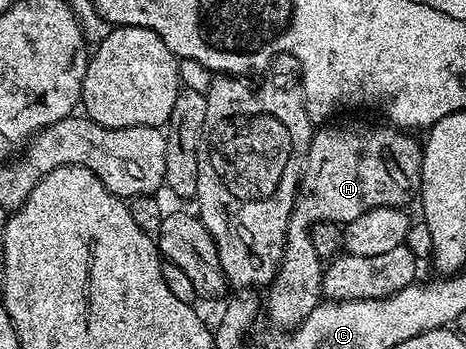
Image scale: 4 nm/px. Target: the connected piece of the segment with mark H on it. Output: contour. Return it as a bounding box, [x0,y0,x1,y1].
[290,123,423,229]

